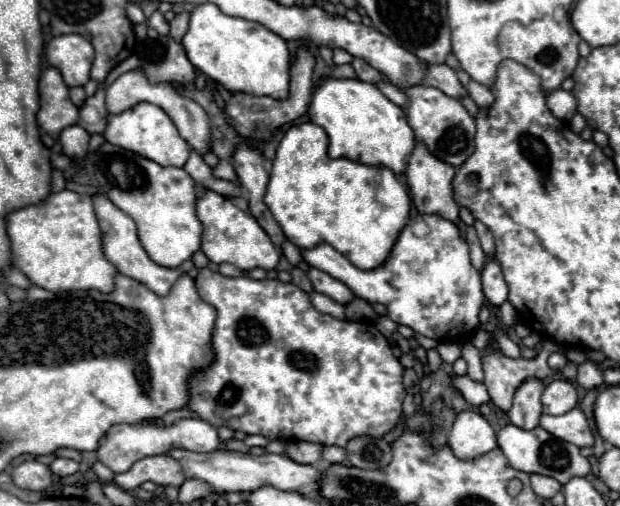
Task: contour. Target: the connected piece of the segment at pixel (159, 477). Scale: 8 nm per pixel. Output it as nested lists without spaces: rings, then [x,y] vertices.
[[[159,454],[159,456],[147,456],[137,460],[127,472],[115,474],[113,478],[113,482],[123,490],[133,490],[147,480],[159,486],[179,488],[185,482],[185,476],[183,476],[181,464],[175,458],[171,458],[169,454]]]

